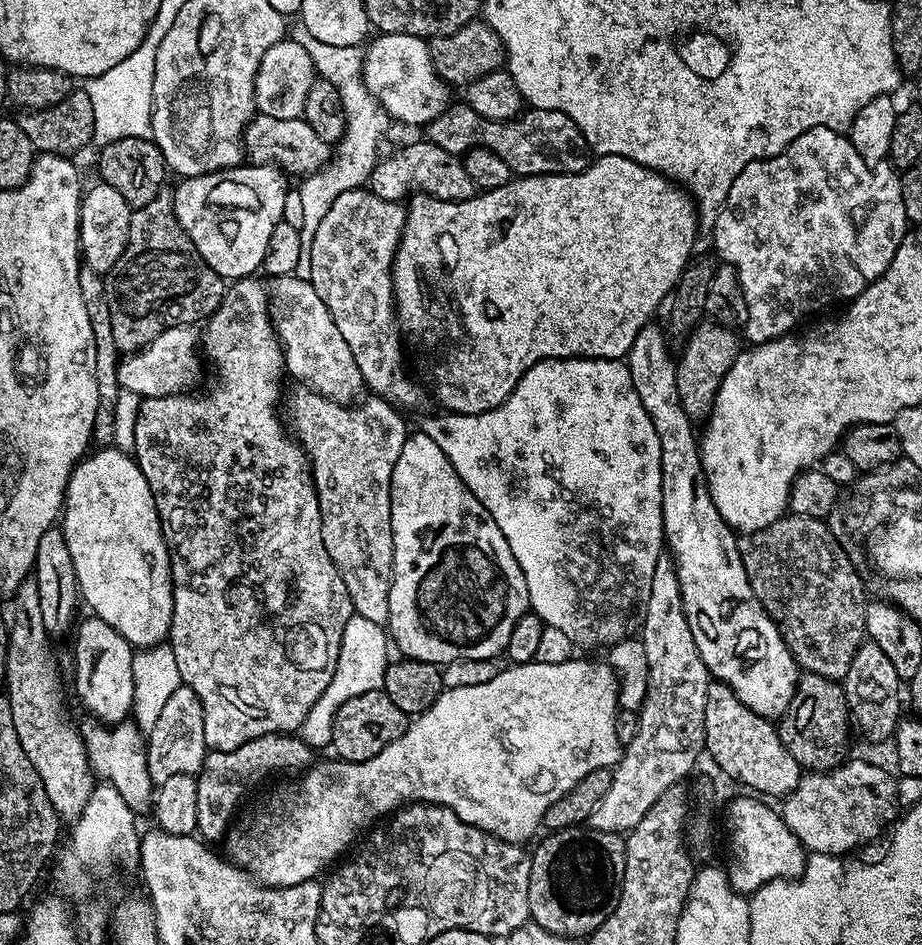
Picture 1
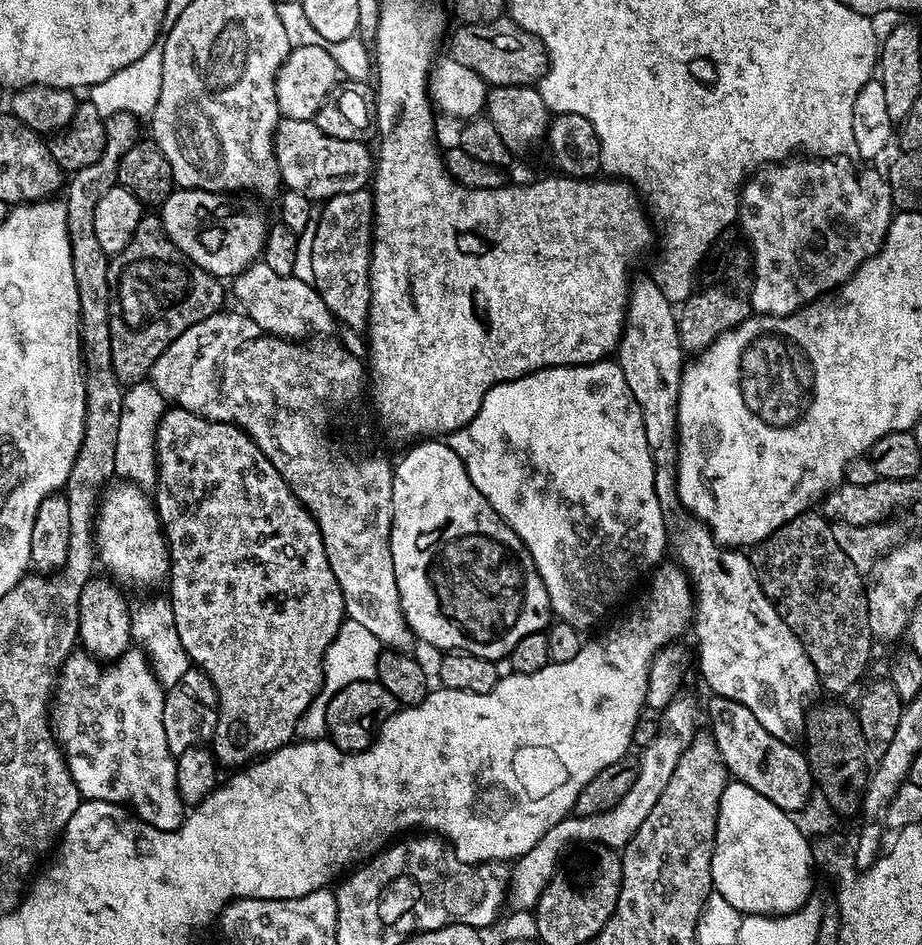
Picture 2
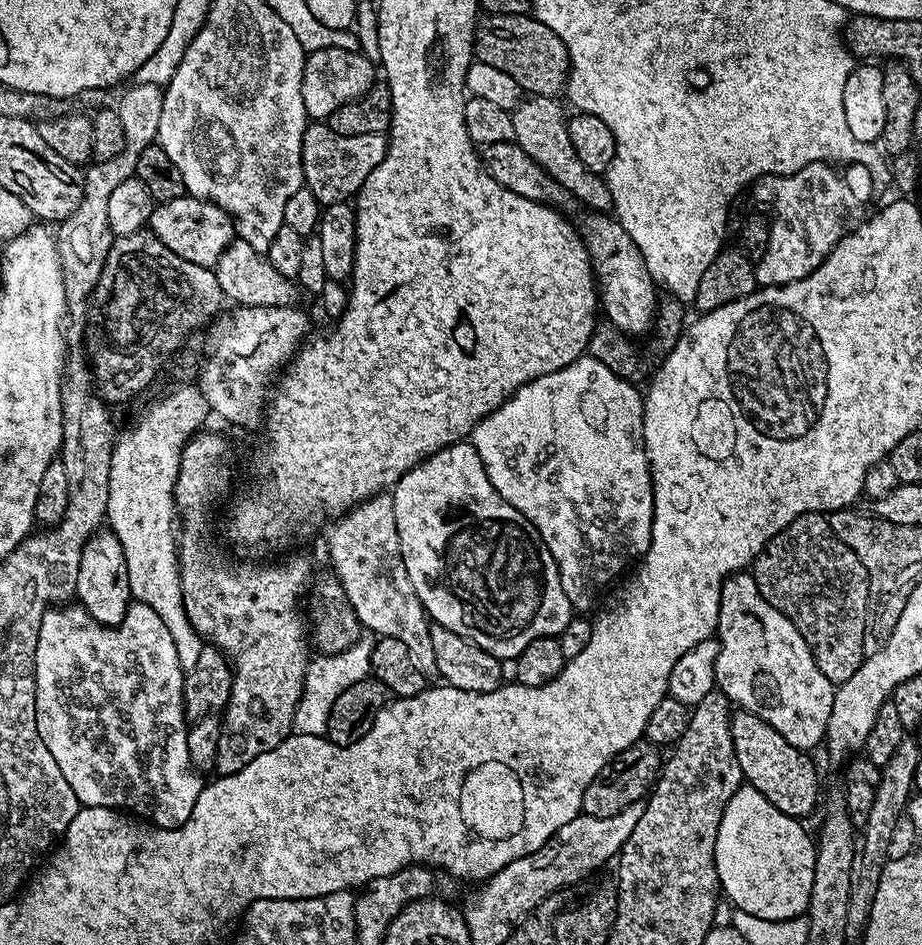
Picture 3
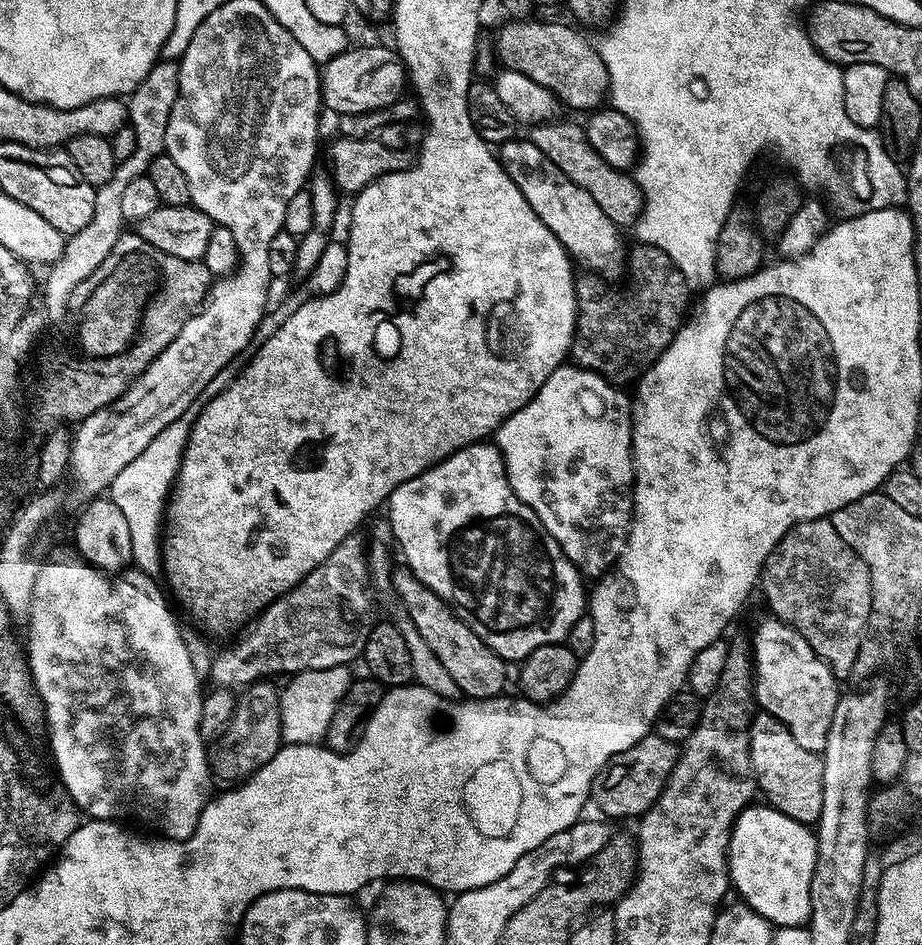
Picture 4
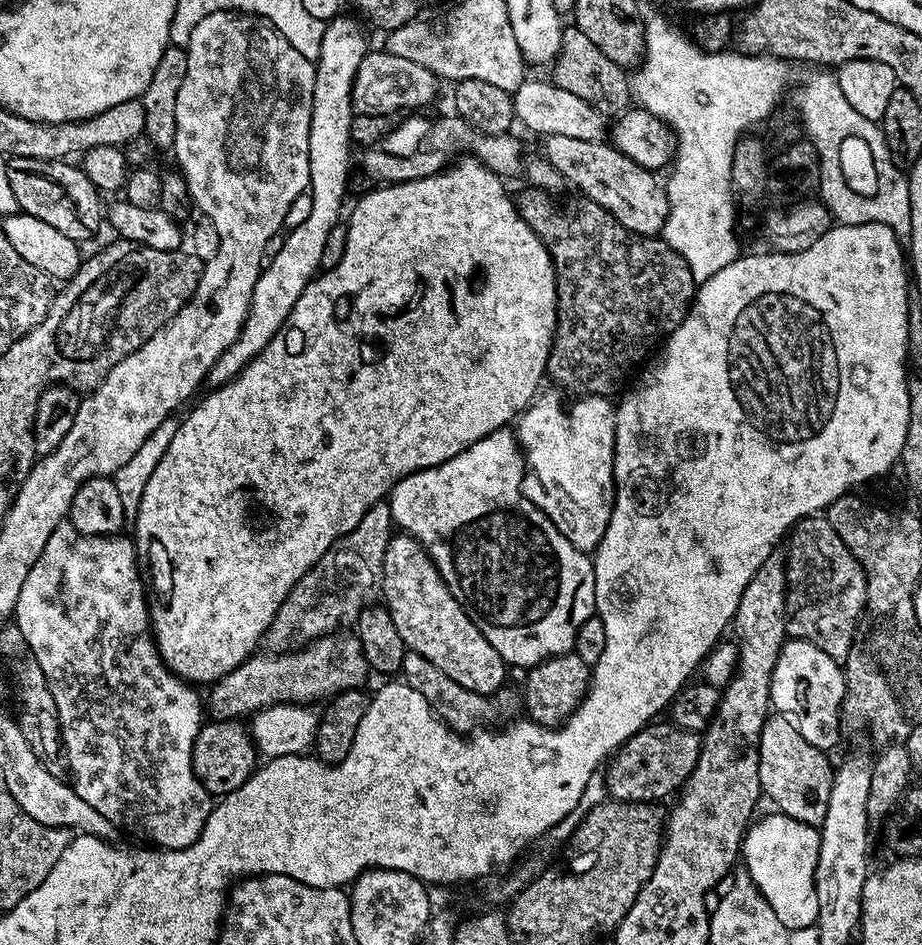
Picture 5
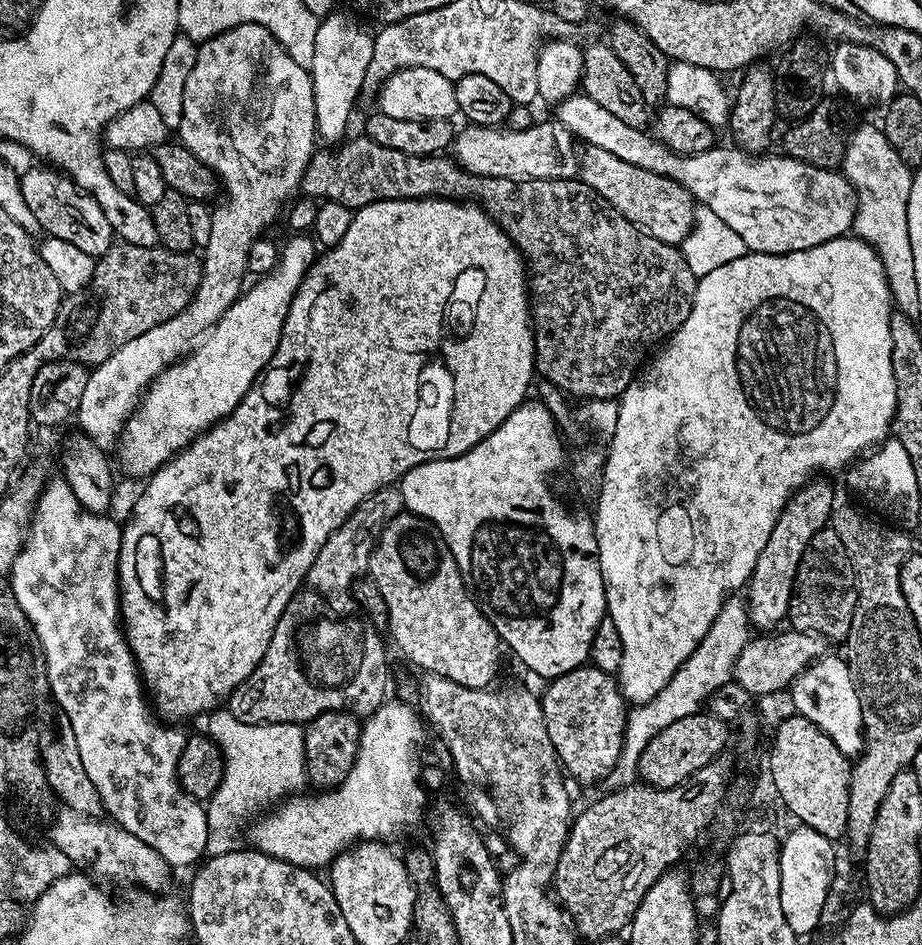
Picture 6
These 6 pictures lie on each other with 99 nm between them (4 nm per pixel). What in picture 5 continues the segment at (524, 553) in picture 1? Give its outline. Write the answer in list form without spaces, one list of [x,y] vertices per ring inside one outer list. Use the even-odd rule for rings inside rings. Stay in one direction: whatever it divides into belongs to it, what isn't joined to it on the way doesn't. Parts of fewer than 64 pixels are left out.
[[[559,391],[546,392],[520,413],[514,428],[524,453],[524,493],[579,552],[592,554],[614,510],[616,409],[606,396],[582,396],[567,408]]]

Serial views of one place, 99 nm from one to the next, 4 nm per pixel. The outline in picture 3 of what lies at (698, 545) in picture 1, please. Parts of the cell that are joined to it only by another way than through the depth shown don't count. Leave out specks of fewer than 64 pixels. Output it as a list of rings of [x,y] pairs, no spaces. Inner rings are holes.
[[[588,210],[585,213],[580,224],[578,220],[578,231],[592,263],[592,270],[598,285],[599,307],[602,309],[603,315],[604,312],[608,315],[605,316],[607,323],[623,332],[625,336],[637,338],[636,336],[642,335],[647,328],[649,331],[653,327],[660,301],[658,286],[652,280],[650,270],[646,270],[646,258],[642,258],[642,250],[638,250],[638,246],[634,246],[634,238],[630,238],[630,234],[626,234],[626,230],[622,230],[620,221],[611,215],[595,210]],[[747,571],[729,576],[720,588],[720,613],[716,631],[720,649],[716,660],[715,687],[737,709],[753,712],[771,728],[778,730],[778,734],[782,734],[782,738],[786,738],[790,746],[812,750],[815,744],[823,745],[828,734],[830,710],[834,710],[836,688],[828,681],[826,674],[818,670],[810,646],[802,638],[802,634],[798,634],[793,624],[781,612],[774,610],[774,606],[770,606],[766,598],[762,598],[755,578]]]

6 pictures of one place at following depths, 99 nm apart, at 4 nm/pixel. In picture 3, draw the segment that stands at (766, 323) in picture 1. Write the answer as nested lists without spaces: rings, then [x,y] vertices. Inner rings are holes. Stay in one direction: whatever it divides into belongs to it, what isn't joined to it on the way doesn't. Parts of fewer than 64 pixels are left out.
[[[823,162],[807,164],[789,176],[760,176],[751,185],[753,198],[773,212],[773,216],[770,216],[770,242],[755,265],[757,285],[789,284],[806,278],[832,253],[840,239],[853,232],[862,222],[860,204],[851,186],[836,172],[839,171],[833,165]]]

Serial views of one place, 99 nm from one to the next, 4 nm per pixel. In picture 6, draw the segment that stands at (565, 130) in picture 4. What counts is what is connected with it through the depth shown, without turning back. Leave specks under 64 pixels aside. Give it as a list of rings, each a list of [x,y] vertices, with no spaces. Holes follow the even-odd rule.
[[[589,146],[583,150],[585,152],[581,151],[578,156],[578,176],[586,186],[590,186],[590,190],[606,198],[606,202],[618,209],[631,224],[652,237],[664,244],[683,245],[695,220],[696,202],[680,183],[664,175],[642,170],[639,166],[632,166],[607,150]]]

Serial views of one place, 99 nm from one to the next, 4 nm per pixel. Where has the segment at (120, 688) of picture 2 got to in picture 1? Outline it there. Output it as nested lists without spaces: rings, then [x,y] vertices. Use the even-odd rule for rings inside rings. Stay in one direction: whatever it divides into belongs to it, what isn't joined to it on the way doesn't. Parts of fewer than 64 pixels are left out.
[[[100,722],[83,725],[82,735],[88,751],[93,777],[107,782],[122,794],[122,802],[137,814],[151,813],[154,808],[154,785],[148,773],[148,746],[145,733],[135,723],[125,722],[111,728]]]

